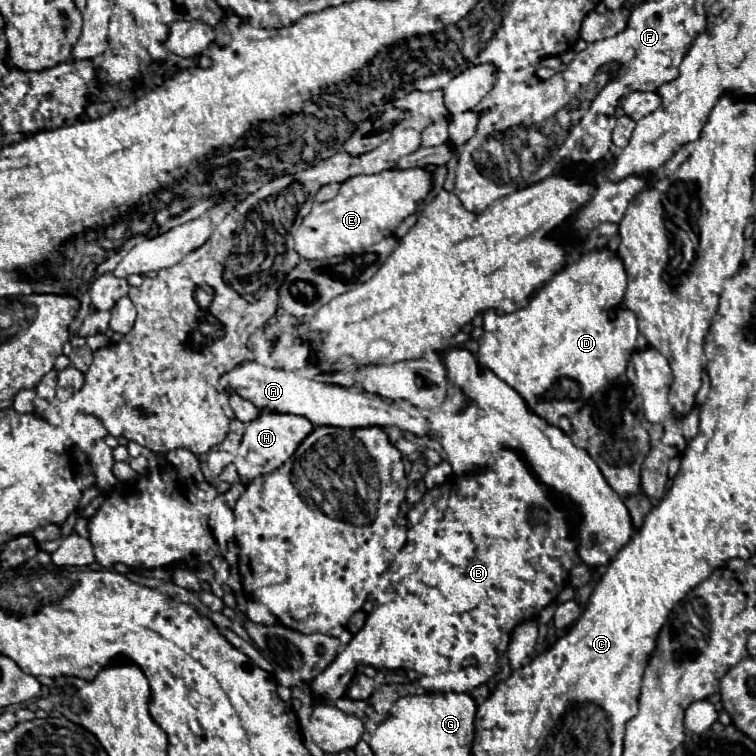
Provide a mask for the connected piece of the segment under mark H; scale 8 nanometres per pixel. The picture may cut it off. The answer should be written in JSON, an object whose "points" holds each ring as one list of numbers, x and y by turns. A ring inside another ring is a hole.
{"points":[[259,414,255,420,245,422,245,432,241,438,239,448,235,450,235,460,233,466,237,468,237,474,241,478,241,484,251,482,255,476,261,474,271,474,277,468,281,468,291,454,297,450,297,446,313,432,313,426,297,416,287,416,287,414]]}

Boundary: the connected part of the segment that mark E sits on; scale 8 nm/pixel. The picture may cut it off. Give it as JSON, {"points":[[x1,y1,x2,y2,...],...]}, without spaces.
{"points":[[423,168,385,170,379,174,359,174,341,184,337,196,323,204,313,204,311,212,295,230,295,252,303,260,323,260,347,256,389,236,401,220,415,214,419,200,431,190,431,174]]}

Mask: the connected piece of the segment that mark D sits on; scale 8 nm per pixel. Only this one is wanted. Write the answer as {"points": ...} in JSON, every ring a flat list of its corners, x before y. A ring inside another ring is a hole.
{"points":[[591,250,581,254,539,288,521,310,503,316,493,310,483,314,479,366,509,384,521,396,525,408,545,424,573,416,589,396,625,372,627,358,635,350,635,314,619,308,615,320,607,316,623,298,627,282,621,260,611,252]]}

